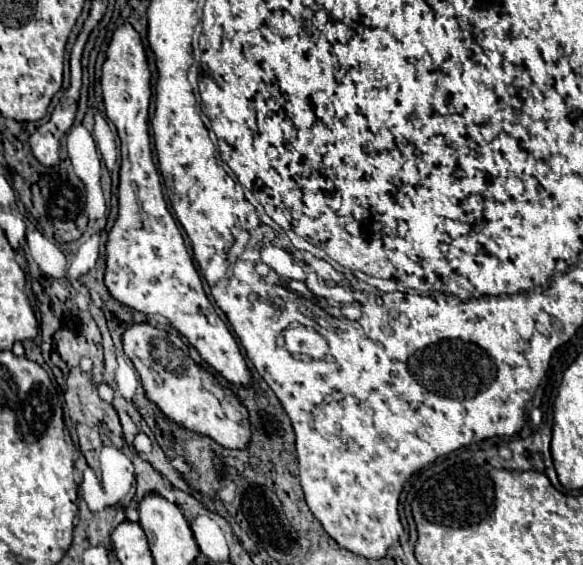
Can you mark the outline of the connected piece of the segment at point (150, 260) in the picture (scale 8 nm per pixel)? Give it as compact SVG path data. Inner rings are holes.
M121 26L115 34L113 40L107 48L107 60L103 64L103 76L101 76L101 86L103 86L103 102L105 102L105 114L107 118L115 124L117 134L121 138L121 170L119 170L119 216L109 232L107 240L107 270L105 270L105 284L115 300L121 304L127 304L133 310L139 310L143 314L159 314L165 316L175 330L179 330L201 354L201 358L211 364L219 374L223 374L229 382L233 384L251 384L251 376L245 364L245 358L239 352L239 346L235 338L231 336L229 328L223 324L219 314L215 312L213 304L207 300L207 294L203 290L199 272L193 266L193 260L185 248L183 236L173 220L173 216L167 210L163 192L161 192L161 182L157 168L153 164L153 154L151 154L151 140L149 140L149 128L147 128L147 110L149 110L149 98L151 98L151 88L149 88L149 66L147 58L143 52L143 44L139 34L129 26Z

